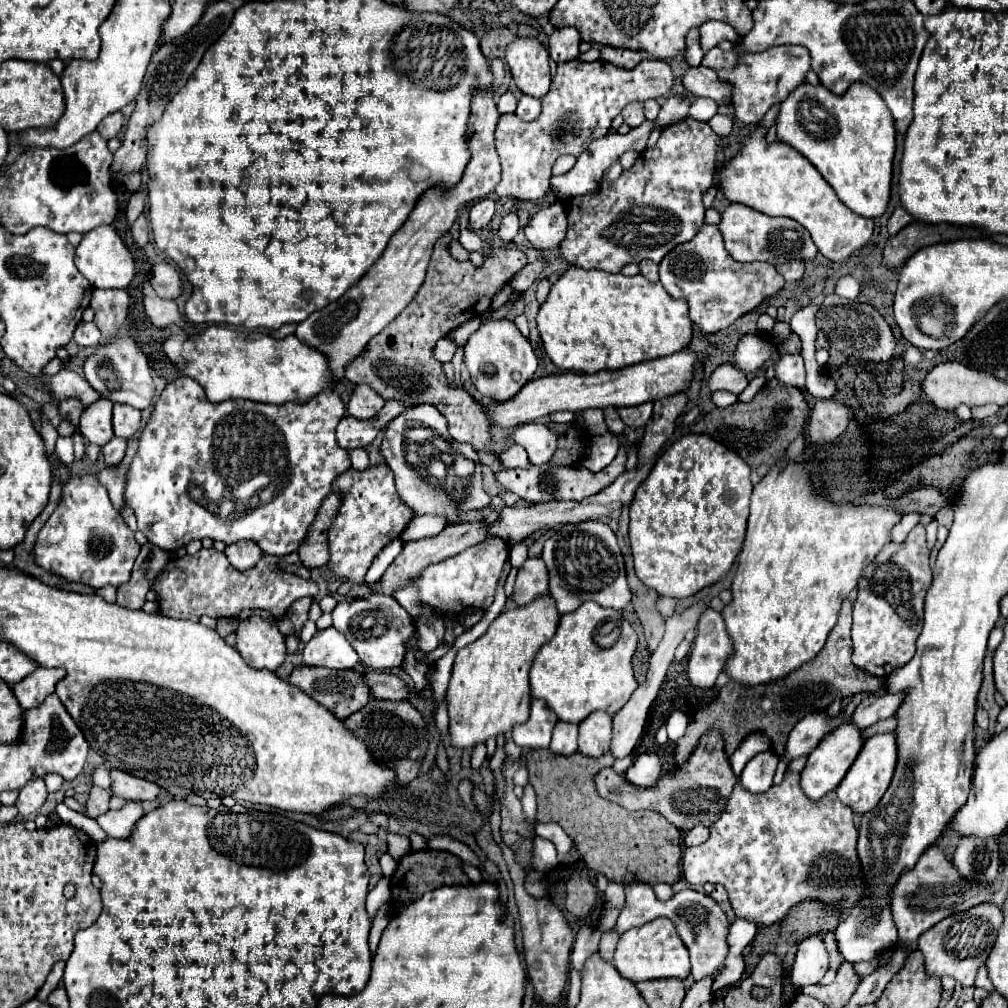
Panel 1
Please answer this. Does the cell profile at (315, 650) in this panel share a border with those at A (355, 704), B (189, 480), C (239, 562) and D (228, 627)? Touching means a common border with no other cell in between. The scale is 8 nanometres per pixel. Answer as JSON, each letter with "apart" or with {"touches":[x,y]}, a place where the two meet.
{"A":{"touches":[329,667]},"B":"apart","C":"apart","D":"apart"}

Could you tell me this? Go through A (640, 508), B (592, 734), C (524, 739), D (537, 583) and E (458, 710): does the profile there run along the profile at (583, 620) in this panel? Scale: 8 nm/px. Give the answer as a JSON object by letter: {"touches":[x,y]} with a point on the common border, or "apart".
{"A":"apart","B":{"touches":[593,712]},"C":{"touches":[548,706]},"D":"apart","E":{"touches":[535,653]}}

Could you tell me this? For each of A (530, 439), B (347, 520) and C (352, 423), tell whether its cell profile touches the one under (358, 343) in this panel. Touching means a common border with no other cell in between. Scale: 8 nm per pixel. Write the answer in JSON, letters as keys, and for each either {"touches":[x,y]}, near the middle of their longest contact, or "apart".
{"A":"apart","B":"apart","C":"apart"}

